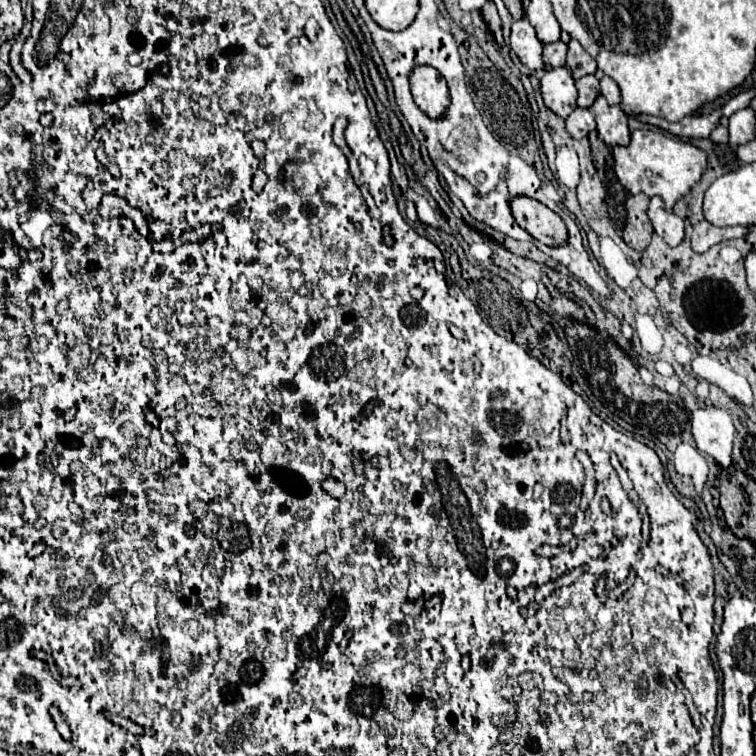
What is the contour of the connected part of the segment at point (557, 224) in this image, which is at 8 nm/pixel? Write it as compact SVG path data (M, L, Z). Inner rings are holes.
M515 198L511 202L511 212L519 226L527 230L535 240L547 246L563 246L567 244L567 226L559 214L547 210L541 202L531 198Z

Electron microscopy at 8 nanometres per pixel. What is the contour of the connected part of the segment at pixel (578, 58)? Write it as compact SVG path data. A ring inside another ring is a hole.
M571 40L569 42L567 68L571 70L571 74L573 74L575 80L579 80L581 76L587 76L587 74L595 74L597 72L595 60L583 50L583 46L577 40Z

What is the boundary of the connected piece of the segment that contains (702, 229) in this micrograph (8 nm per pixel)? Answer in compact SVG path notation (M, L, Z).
M701 220L691 236L691 246L695 252L707 252L711 246L723 242L723 240L731 240L731 238L741 238L747 234L745 226L731 226L731 228L719 228L713 226L707 220Z

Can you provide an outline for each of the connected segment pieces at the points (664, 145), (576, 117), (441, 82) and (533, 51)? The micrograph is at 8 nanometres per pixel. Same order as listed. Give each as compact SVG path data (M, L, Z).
M633 130L629 146L613 148L613 160L619 182L631 194L643 192L647 196L661 196L667 210L671 210L677 200L689 194L707 170L707 154L701 148L681 138L671 138L653 130Z
M575 108L567 118L567 132L573 138L585 138L591 130L595 130L595 116L589 108Z
M419 66L411 74L411 94L415 104L429 116L441 118L445 116L451 100L445 78L431 66Z
M523 16L521 20L515 20L511 26L511 38L509 38L511 50L517 54L517 58L531 70L545 68L543 62L543 44L537 38L533 26Z

